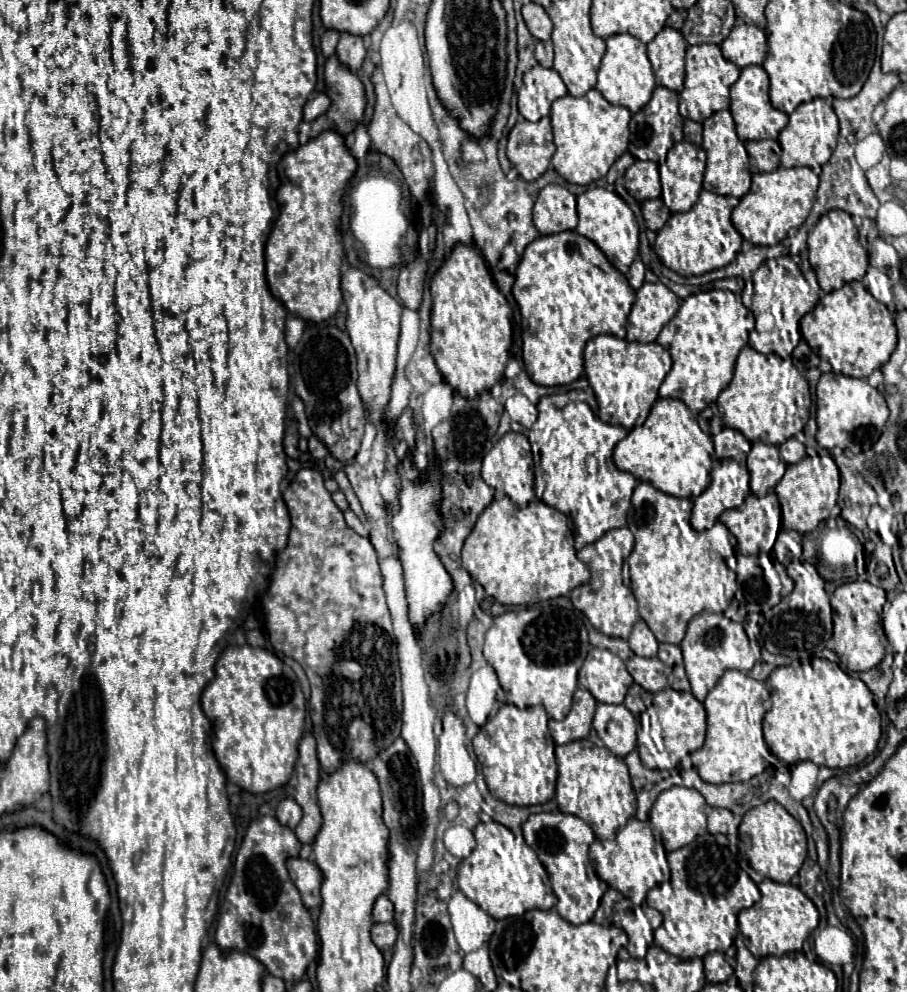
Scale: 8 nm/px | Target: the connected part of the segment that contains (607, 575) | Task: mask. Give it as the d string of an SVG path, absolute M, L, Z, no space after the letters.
M628 527L622 529L612 529L606 535L602 535L598 541L586 545L584 549L578 551L578 559L584 561L590 567L590 583L588 587L576 587L570 593L570 601L574 603L576 609L580 609L590 623L602 631L604 635L610 637L622 637L628 639L632 625L638 621L638 605L636 599L632 595L632 591L628 587L622 585L622 563L632 552L634 547L634 535Z

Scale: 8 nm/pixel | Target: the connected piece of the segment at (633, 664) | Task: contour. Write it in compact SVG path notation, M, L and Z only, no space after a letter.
M632 655L626 661L626 667L628 667L628 673L634 677L634 681L650 693L658 693L668 685L666 665L658 657Z

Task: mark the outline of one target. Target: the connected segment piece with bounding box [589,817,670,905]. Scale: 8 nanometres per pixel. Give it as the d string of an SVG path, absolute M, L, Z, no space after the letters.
M632 817L616 835L614 841L601 841L596 839L589 848L589 858L602 879L618 889L624 897L640 905L646 893L670 878L667 853L661 841L657 841L652 830L646 822L638 821Z

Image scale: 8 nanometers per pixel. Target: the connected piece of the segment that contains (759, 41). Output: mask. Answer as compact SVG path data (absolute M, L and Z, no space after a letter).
M736 25L730 35L720 45L724 57L734 65L762 65L768 55L768 39L766 33L756 25Z

